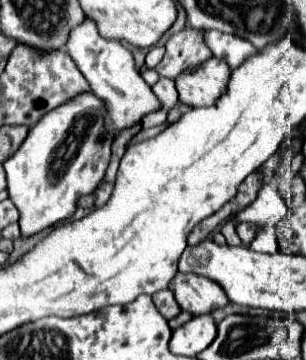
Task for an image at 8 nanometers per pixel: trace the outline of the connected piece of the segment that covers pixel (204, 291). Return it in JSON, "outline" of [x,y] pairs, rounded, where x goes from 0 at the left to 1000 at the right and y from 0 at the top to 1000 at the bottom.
{"outline":[[[578,758],[552,786],[552,803],[572,814],[585,853],[624,869],[631,881],[676,875],[703,858],[729,858],[748,842],[735,808],[722,808],[709,786],[657,775],[650,764]]]}

